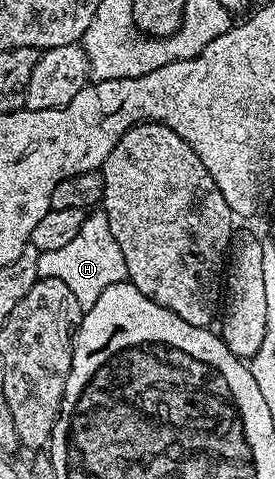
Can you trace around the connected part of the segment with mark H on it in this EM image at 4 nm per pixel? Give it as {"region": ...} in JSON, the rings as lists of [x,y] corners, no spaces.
{"region":[[[101,210],[86,212],[84,222],[76,234],[60,250],[48,250],[38,254],[38,275],[48,278],[60,278],[72,294],[76,294],[76,302],[80,302],[83,310],[90,308],[108,290],[108,286],[121,284],[127,279],[124,266],[124,254],[120,254],[120,246],[116,238],[112,238],[112,226],[108,226],[108,218]]]}

